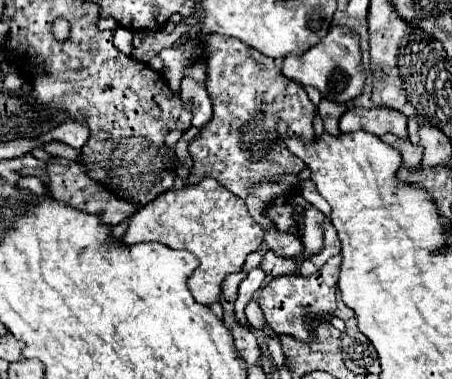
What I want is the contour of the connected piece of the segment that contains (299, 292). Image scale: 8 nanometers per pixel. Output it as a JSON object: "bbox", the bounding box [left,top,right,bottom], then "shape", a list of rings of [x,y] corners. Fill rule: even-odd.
{"bbox":[259,256,353,340],"shape":[[[335,256],[327,260],[315,274],[311,276],[301,276],[301,274],[289,274],[289,276],[277,276],[273,278],[267,286],[261,288],[259,294],[259,306],[265,314],[267,326],[275,334],[291,334],[299,340],[309,340],[309,326],[305,320],[315,318],[315,316],[339,316],[341,320],[347,320],[353,316],[351,308],[345,308],[345,304],[339,300],[337,292],[337,276],[339,276],[339,266],[341,266],[341,256]]]}

